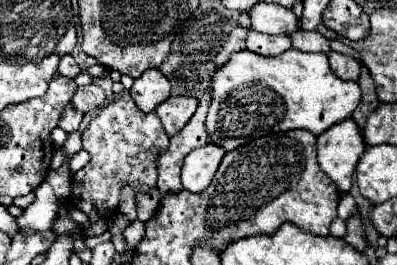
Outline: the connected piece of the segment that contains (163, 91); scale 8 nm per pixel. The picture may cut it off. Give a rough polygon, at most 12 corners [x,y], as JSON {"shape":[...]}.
{"shape":[[150,68],[134,80],[130,94],[142,112],[170,96],[170,82]]}

